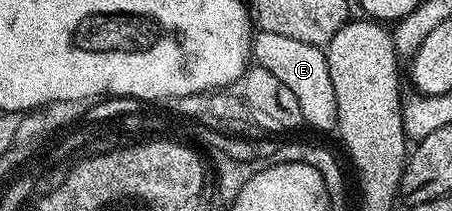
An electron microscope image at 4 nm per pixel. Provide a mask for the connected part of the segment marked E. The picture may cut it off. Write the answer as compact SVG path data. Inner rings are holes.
M257 32L252 39L251 56L255 64L266 67L298 98L298 108L307 128L328 133L338 125L338 99L334 99L334 83L330 83L328 54L321 46L302 43L287 35L270 35Z

